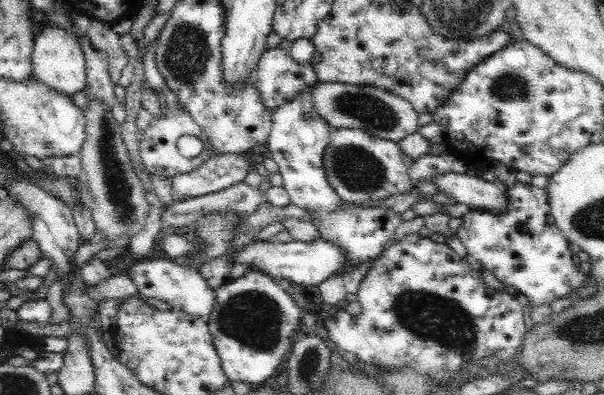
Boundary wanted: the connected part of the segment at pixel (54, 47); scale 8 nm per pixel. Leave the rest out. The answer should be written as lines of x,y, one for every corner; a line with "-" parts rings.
47,22
35,35
31,54
31,73
42,83
66,96
82,91
87,85
85,78
85,59
75,35
56,23

